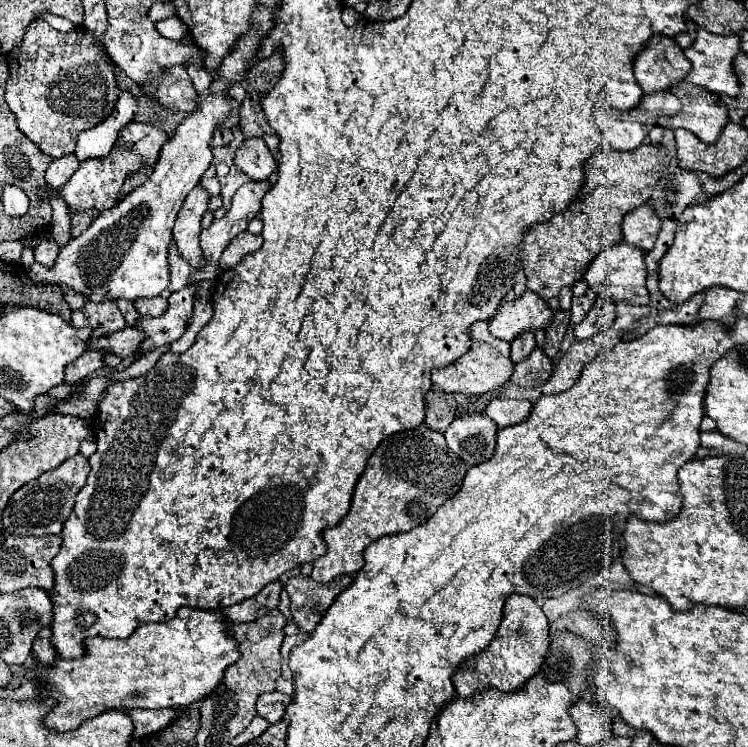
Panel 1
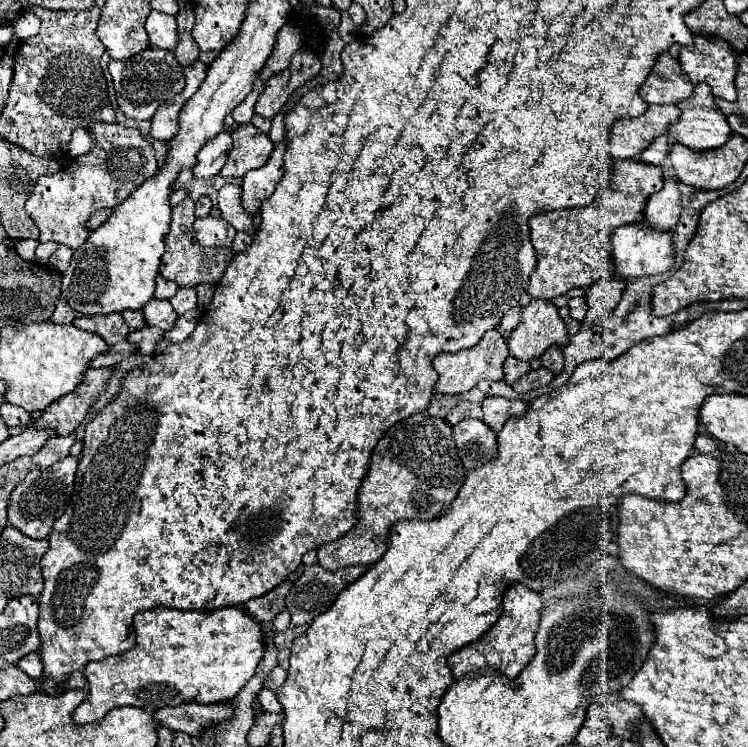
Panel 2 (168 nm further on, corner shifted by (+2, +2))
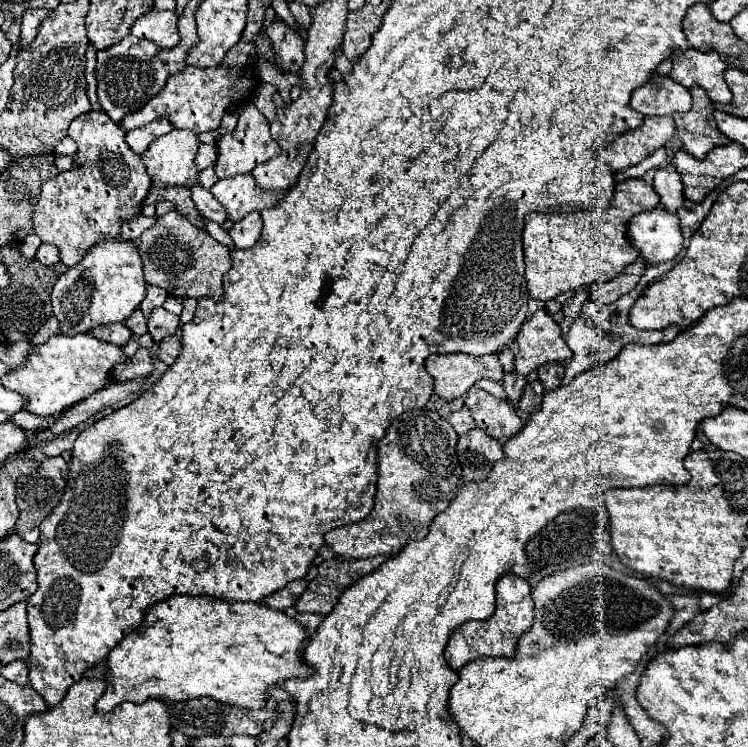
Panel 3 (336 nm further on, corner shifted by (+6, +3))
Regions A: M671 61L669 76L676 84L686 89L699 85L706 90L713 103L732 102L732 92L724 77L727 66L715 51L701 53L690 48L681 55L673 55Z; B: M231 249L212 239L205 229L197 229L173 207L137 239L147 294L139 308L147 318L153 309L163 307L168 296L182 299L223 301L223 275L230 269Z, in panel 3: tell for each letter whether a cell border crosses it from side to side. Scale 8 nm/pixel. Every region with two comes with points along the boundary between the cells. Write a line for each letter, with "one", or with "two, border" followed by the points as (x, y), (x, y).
A: one
B: two, border (147, 285), (159, 286), (169, 295)

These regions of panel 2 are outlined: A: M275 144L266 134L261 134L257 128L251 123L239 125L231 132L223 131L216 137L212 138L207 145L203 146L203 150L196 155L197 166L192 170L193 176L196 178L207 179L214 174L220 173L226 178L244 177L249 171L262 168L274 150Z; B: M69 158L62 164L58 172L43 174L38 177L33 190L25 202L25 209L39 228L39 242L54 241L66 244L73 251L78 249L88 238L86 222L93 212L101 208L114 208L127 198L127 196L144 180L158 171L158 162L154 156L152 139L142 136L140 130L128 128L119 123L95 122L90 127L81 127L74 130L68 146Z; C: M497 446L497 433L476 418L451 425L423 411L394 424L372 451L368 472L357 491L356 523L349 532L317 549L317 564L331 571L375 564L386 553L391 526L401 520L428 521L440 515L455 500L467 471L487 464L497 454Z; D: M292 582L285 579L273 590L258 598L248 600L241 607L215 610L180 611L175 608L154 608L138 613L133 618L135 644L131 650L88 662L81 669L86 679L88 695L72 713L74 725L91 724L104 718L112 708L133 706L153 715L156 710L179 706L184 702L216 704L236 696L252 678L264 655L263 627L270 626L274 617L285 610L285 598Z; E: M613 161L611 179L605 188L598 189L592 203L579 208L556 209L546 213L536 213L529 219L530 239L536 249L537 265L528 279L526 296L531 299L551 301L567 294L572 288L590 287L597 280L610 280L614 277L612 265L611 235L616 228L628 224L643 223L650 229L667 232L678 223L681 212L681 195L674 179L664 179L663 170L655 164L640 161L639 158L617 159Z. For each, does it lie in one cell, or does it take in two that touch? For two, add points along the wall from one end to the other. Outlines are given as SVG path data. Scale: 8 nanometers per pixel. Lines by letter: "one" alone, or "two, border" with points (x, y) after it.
A: two, border (230, 132), (232, 139), (231, 150), (227, 154), (226, 160), (219, 172)
B: two, border (89, 127), (94, 141), (92, 148), (79, 156), (69, 158)
C: two, border (451, 425), (453, 442), (461, 462), (467, 470)
D: two, border (243, 606), (243, 609), (263, 626)
E: two, border (665, 180), (661, 188), (643, 205), (640, 221)

